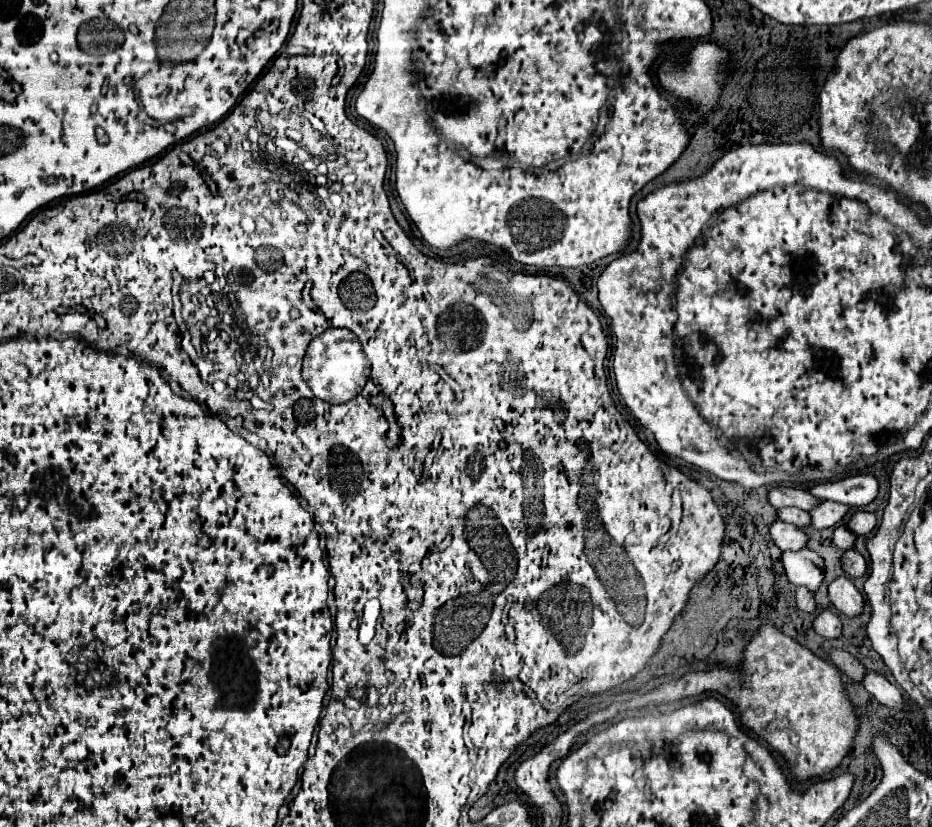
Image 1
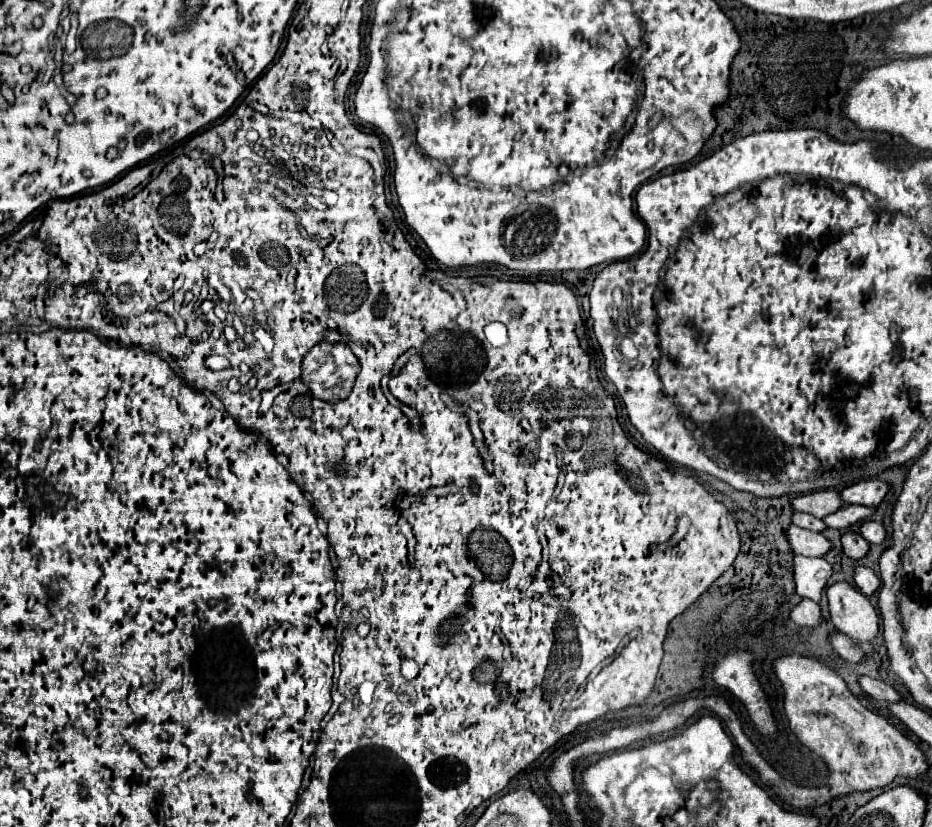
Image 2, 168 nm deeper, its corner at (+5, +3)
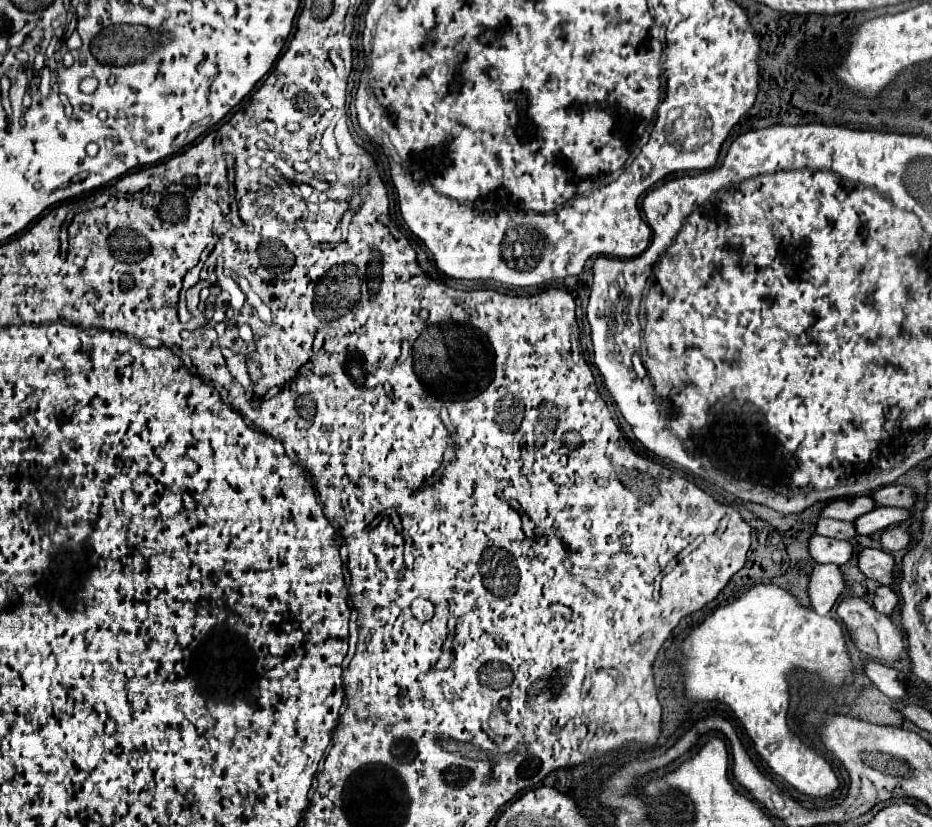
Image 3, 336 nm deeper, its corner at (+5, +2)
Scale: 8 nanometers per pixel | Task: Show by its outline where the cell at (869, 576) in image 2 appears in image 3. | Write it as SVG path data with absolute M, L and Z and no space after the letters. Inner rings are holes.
M879 586L873 596L873 606L883 614L891 614L897 608L897 594L887 586Z

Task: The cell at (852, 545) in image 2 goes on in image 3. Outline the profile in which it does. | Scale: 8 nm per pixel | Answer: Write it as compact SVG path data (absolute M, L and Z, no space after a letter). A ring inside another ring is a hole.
M861 548L857 558L859 558L859 570L863 570L867 578L873 578L883 586L891 586L893 580L897 578L893 568L893 556L889 552L877 548Z

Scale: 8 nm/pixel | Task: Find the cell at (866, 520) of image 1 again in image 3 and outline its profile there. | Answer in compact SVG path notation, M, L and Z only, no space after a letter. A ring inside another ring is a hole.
M899 526L895 528L887 528L881 532L881 538L879 538L879 544L885 552L893 552L893 550L901 550L905 548L907 544L911 542L909 534L905 530L901 530Z

